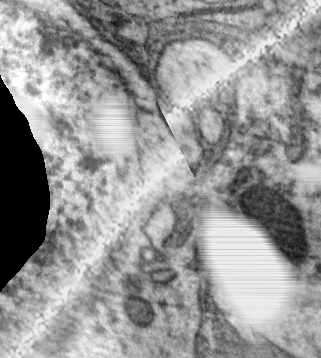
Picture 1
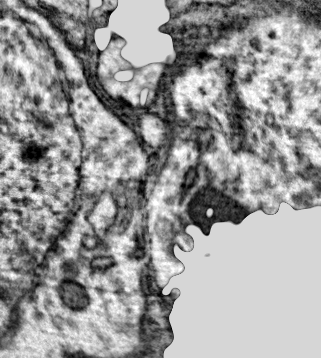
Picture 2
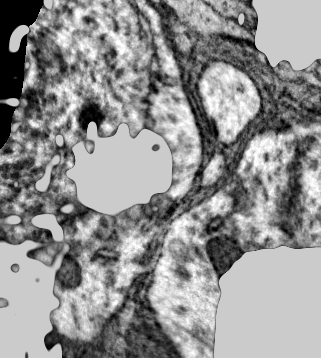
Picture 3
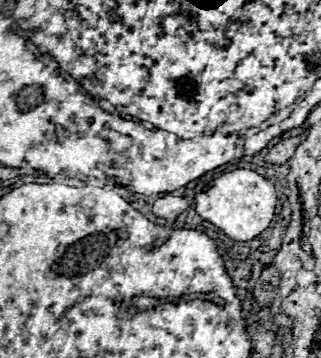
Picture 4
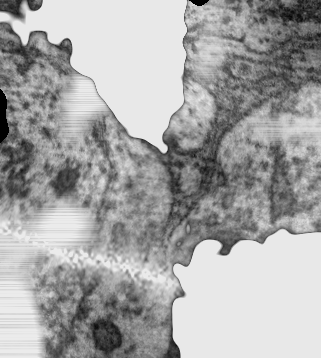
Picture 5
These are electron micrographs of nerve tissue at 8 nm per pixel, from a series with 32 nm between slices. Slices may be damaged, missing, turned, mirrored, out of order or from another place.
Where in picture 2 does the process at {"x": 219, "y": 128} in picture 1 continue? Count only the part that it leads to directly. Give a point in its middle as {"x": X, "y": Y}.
{"x": 152, "y": 129}

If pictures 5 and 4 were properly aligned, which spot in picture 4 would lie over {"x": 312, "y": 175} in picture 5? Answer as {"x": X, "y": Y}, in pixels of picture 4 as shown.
{"x": 150, "y": 340}

